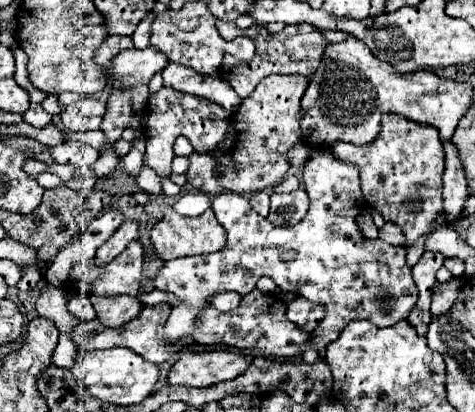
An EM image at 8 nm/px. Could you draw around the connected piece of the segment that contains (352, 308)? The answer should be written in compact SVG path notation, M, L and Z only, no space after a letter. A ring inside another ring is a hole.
M317 150L303 168L303 184L311 198L309 212L303 222L285 228L271 226L271 222L259 216L241 194L223 192L215 196L211 208L219 224L227 230L227 246L213 254L169 260L153 278L153 288L171 292L179 300L165 324L165 344L175 344L177 340L193 336L197 314L211 306L213 296L229 290L245 296L255 288L261 276L269 276L281 290L303 296L325 308L325 316L317 326L319 330L315 328L317 344L327 346L327 332L337 332L339 338L341 330L353 320L369 320L379 328L407 320L417 302L417 286L407 266L405 246L367 240L367 250L359 250L351 238L347 238L347 242L343 242L343 238L331 238L331 250L327 250L327 230L359 230L355 218L365 202L359 170L351 162L337 160L329 150ZM285 248L297 250L291 262L281 260Z

